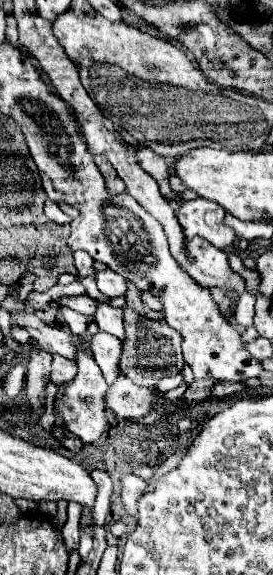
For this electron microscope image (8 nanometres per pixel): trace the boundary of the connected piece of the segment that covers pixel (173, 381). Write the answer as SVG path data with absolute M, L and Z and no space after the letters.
M182 374L164 377L156 385L156 389L161 393L165 393L167 391L177 388L182 382L182 379L183 379Z

